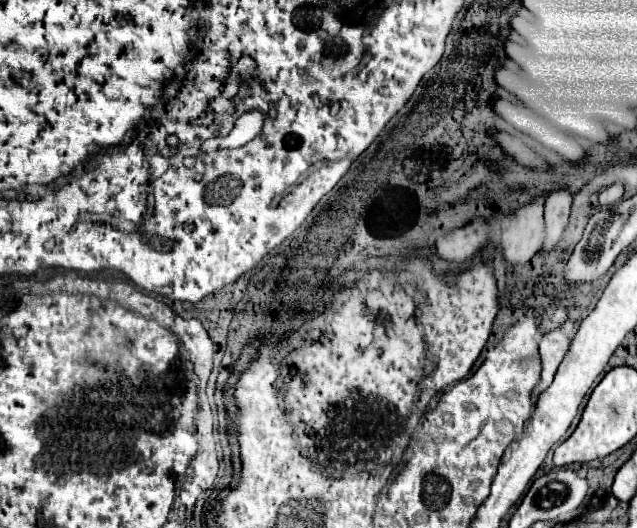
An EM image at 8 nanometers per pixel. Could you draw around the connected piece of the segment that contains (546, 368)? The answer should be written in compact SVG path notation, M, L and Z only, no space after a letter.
M552 330L548 334L542 336L540 340L540 356L542 356L542 380L540 384L534 388L532 394L532 402L536 402L536 398L552 384L552 378L564 358L564 354L568 352L570 346L570 338L566 338L566 334L562 330Z

